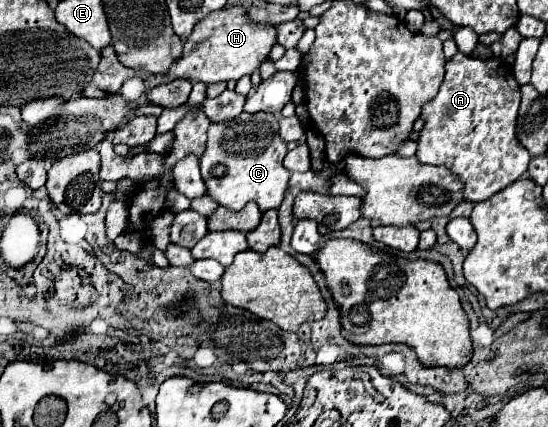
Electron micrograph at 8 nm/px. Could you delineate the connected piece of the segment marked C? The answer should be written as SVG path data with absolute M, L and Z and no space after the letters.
M243 112L231 122L217 122L209 128L207 150L201 156L201 174L209 196L221 206L239 210L247 202L257 202L261 212L277 210L289 188L291 172L283 166L287 144L279 138L279 124L273 114Z

